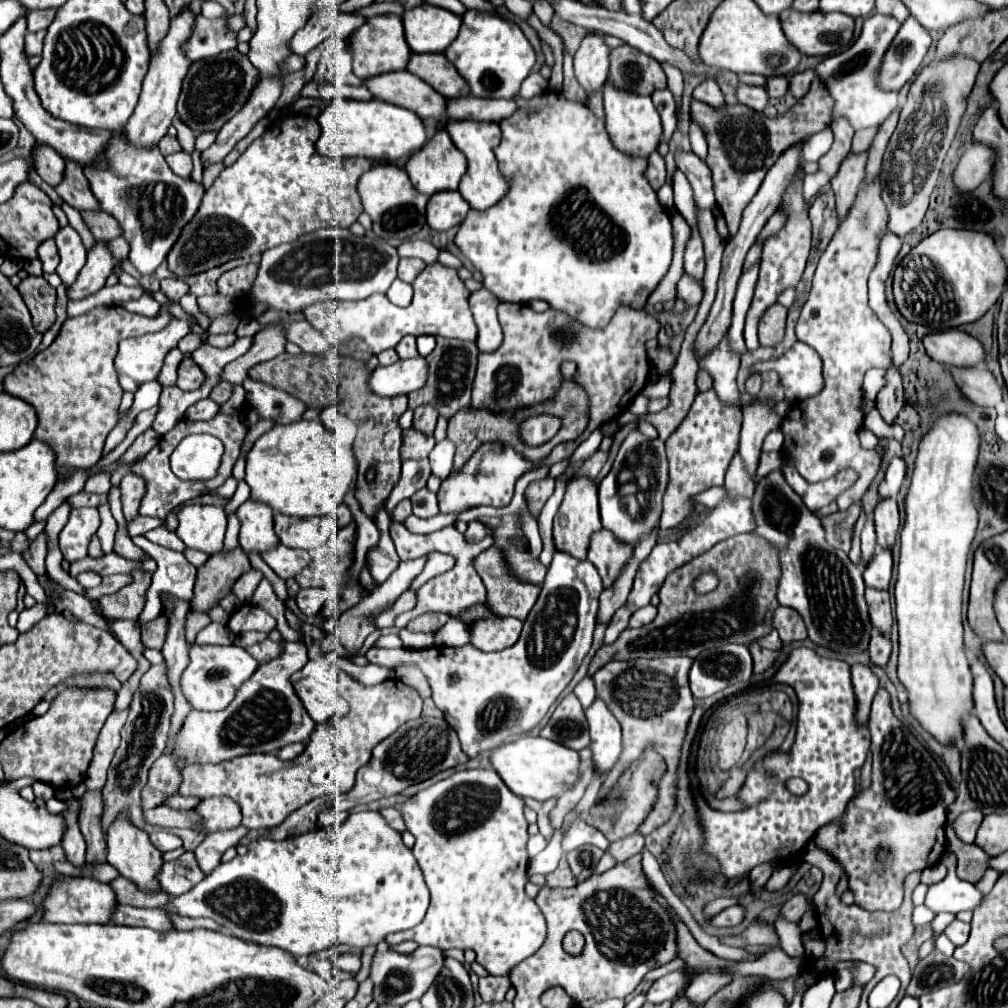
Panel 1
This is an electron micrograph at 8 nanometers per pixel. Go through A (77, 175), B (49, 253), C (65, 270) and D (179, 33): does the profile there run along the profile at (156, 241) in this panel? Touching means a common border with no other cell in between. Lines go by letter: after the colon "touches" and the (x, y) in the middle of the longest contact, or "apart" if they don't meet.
A: touches (90, 187)
B: apart
C: apart
D: touches (136, 144)

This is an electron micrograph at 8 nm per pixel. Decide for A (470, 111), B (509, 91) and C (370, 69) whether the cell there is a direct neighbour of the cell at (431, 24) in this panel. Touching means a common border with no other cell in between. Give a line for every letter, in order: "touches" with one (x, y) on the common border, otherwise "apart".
A: apart
B: touches (456, 35)
C: touches (404, 35)

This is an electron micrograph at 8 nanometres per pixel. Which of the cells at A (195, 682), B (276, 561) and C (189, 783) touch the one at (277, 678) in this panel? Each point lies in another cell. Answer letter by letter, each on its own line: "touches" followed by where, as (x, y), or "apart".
A: touches (232, 699)
B: apart
C: touches (231, 758)

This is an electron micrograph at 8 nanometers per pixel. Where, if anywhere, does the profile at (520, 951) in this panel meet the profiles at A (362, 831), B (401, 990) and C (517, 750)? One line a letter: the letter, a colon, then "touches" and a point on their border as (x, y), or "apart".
A: touches (429, 896)
B: touches (432, 946)
C: touches (506, 785)

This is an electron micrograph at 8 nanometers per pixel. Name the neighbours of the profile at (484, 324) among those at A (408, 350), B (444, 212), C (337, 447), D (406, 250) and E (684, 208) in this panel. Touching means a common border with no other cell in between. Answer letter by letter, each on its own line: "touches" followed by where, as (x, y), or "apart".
A: apart
B: apart
C: apart
D: apart
E: apart

